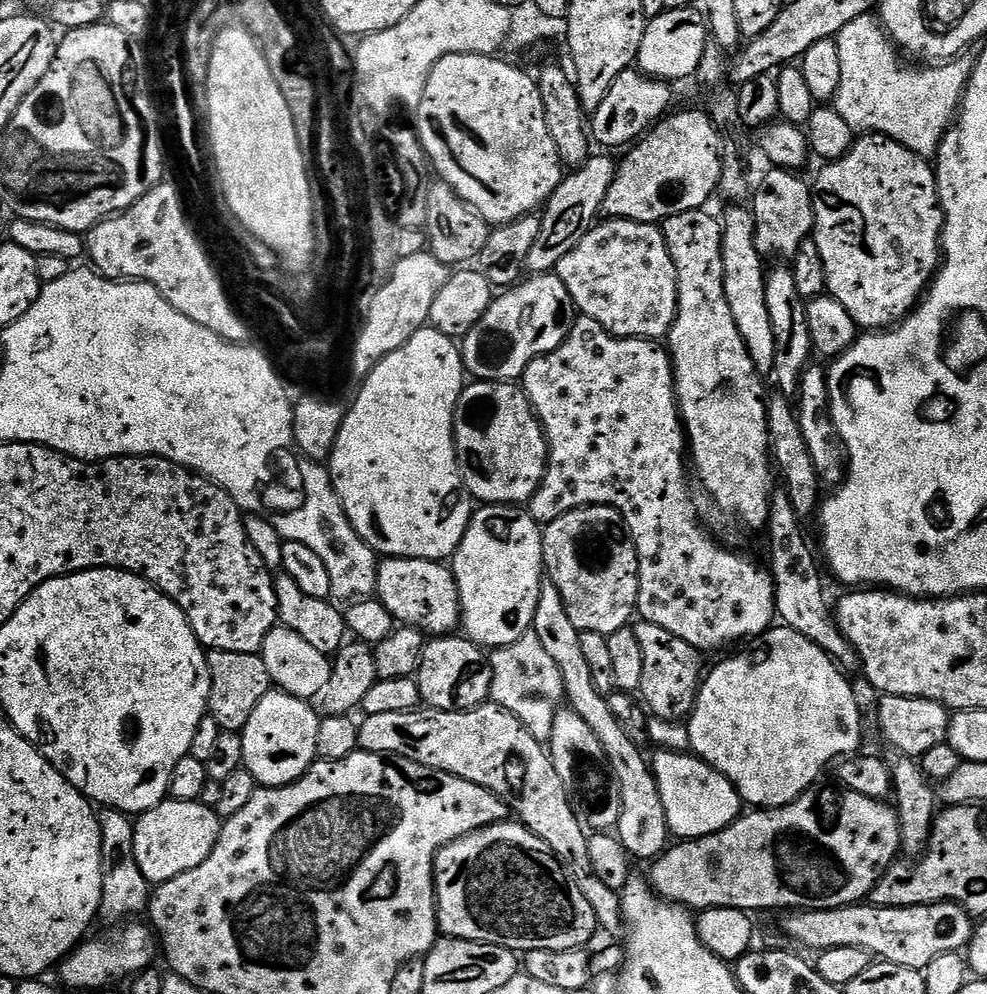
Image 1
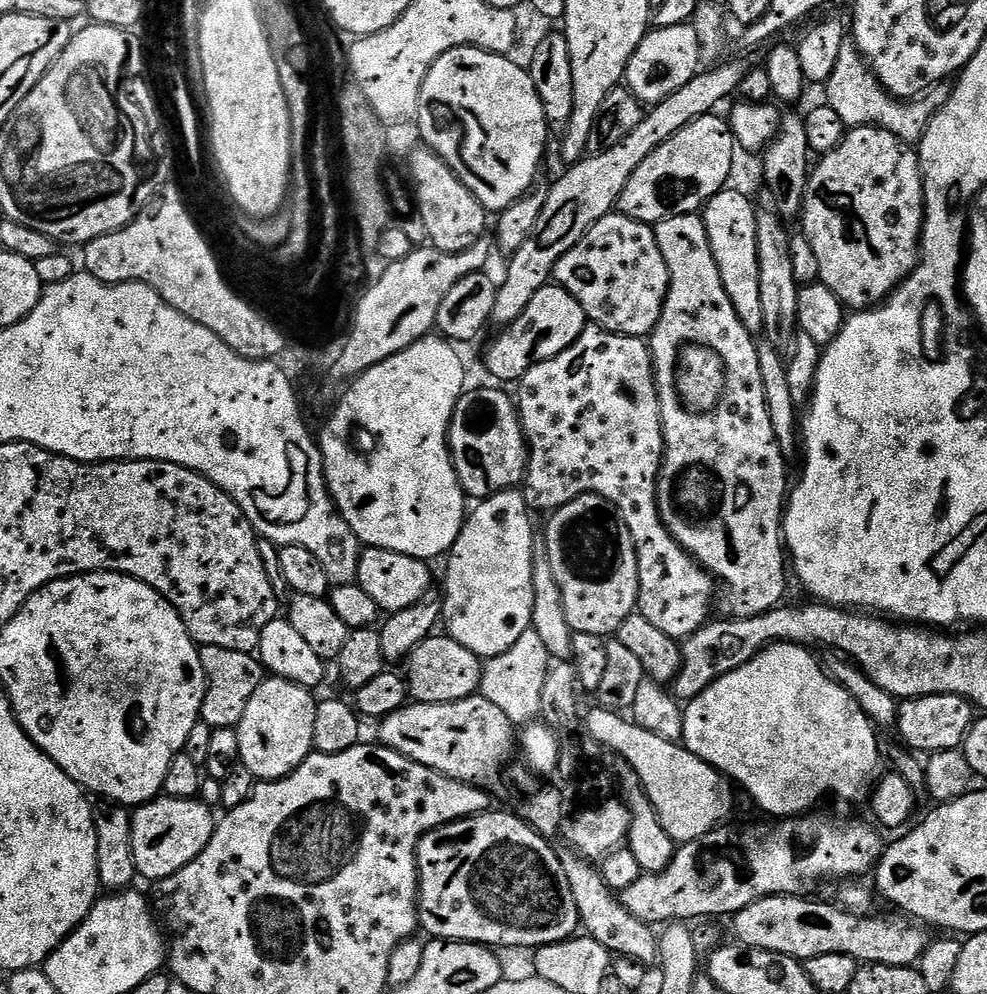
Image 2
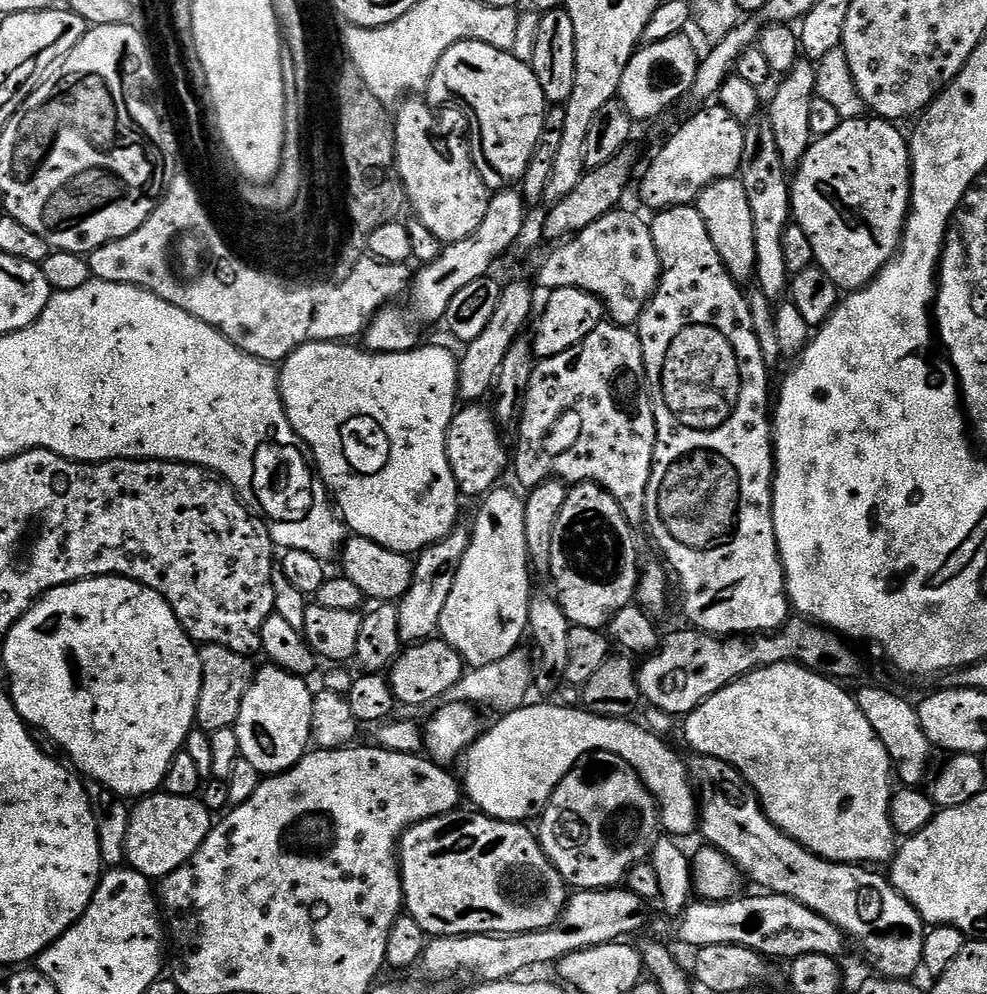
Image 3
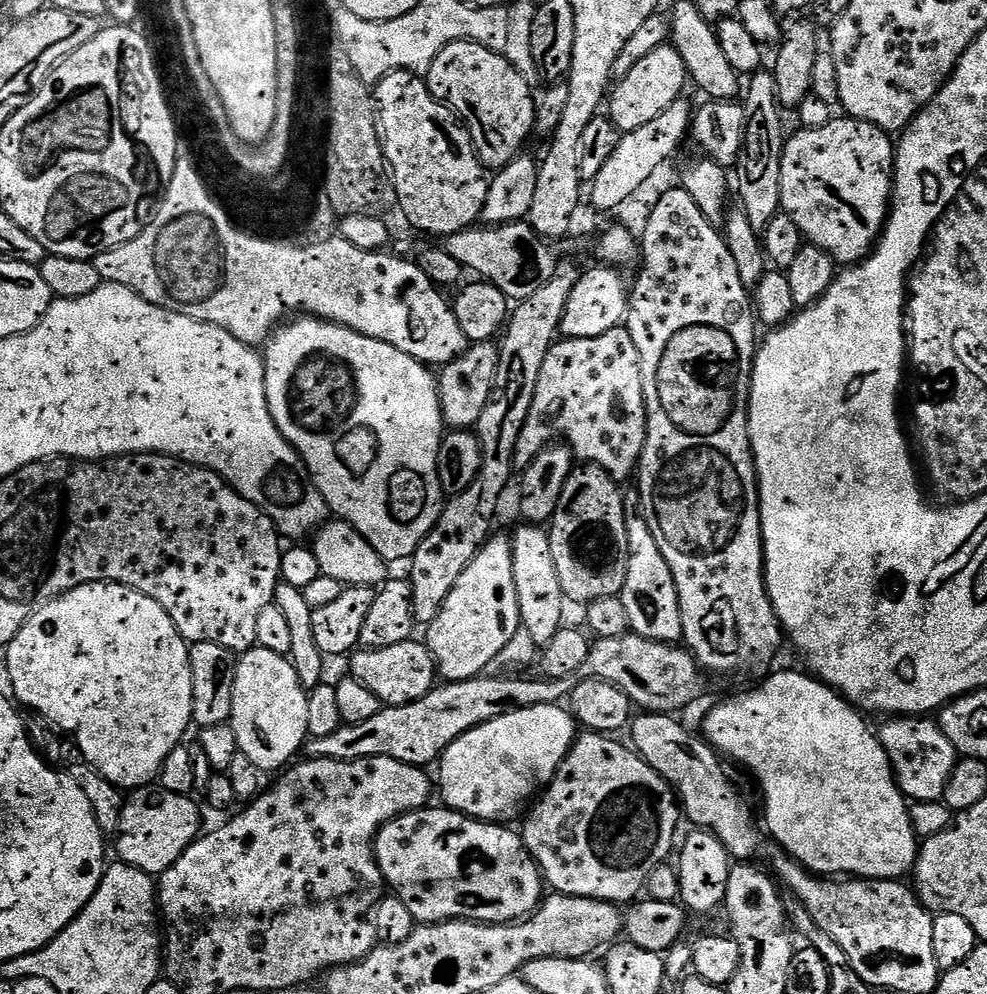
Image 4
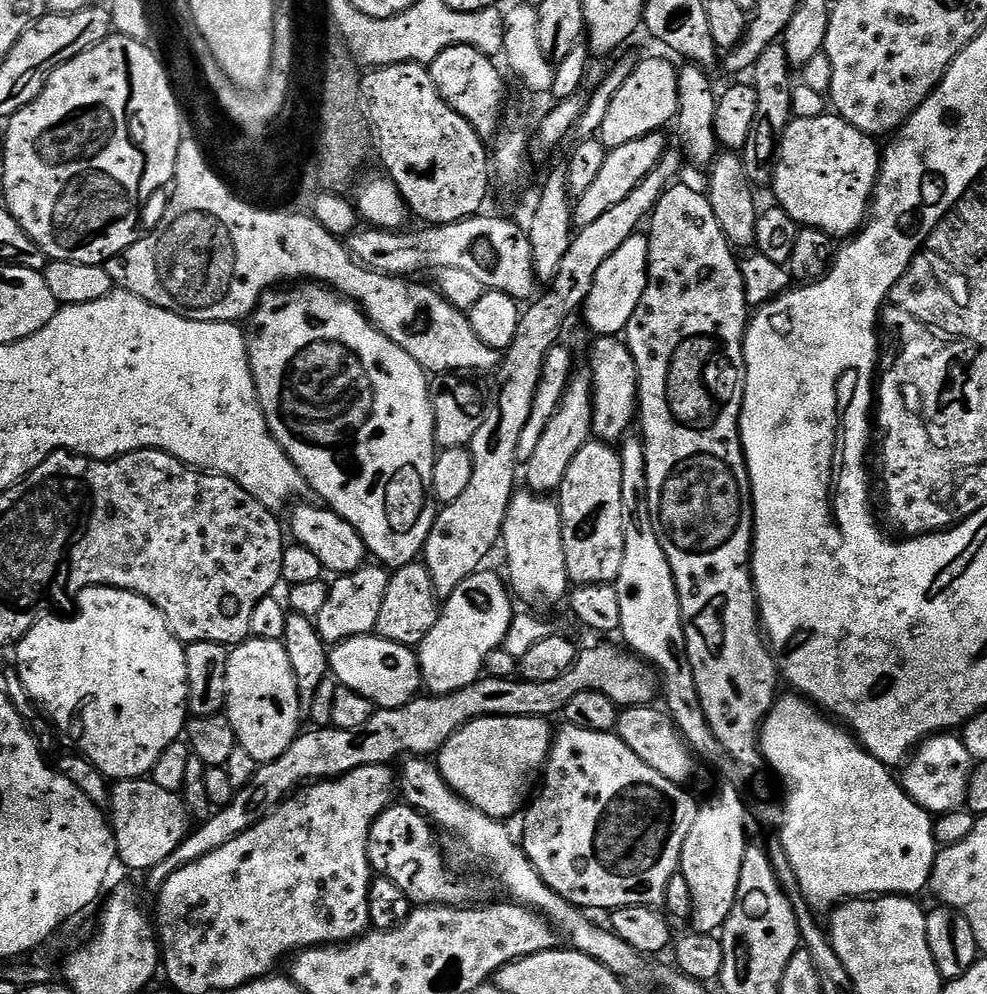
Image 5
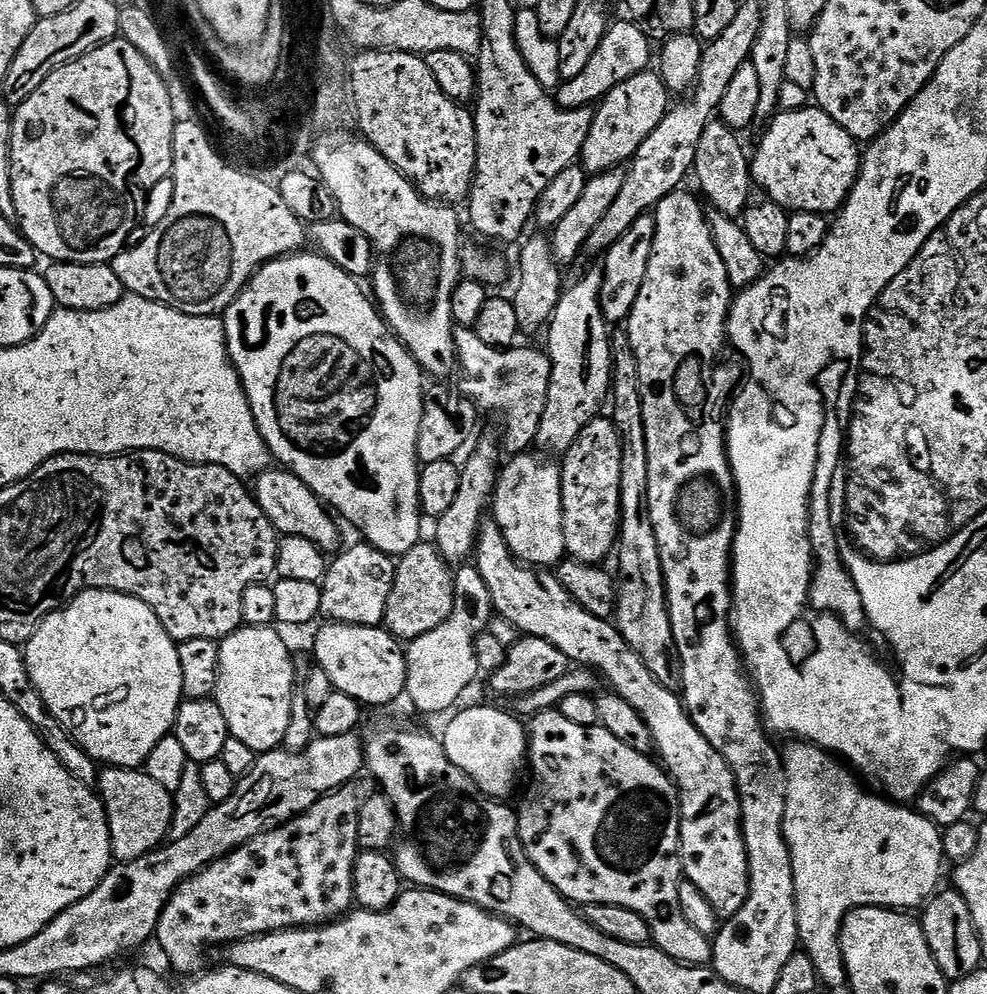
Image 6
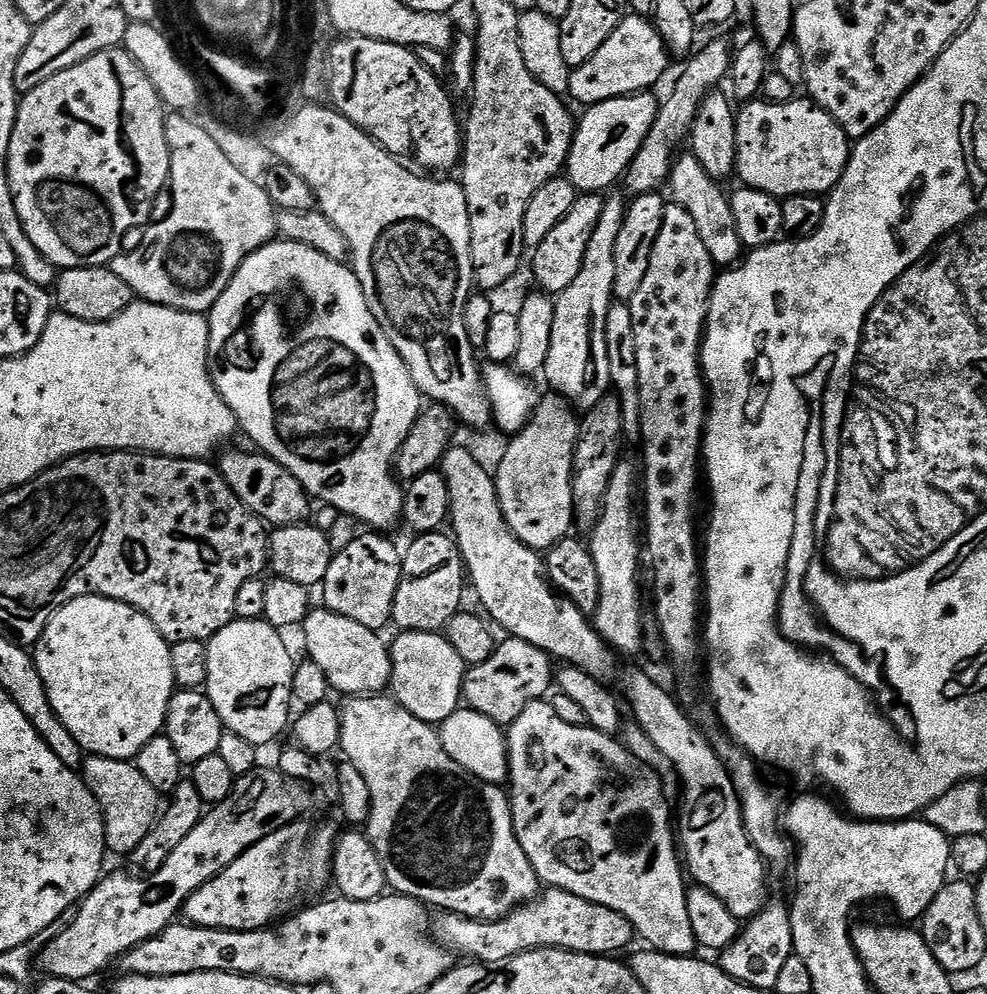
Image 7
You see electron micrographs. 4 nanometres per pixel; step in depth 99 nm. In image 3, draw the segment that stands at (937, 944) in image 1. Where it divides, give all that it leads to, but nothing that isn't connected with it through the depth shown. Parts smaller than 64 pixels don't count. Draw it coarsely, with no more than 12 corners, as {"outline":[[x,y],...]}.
{"outline":[[794,898],[697,899],[692,950],[746,946],[791,962],[839,957],[846,937]]}

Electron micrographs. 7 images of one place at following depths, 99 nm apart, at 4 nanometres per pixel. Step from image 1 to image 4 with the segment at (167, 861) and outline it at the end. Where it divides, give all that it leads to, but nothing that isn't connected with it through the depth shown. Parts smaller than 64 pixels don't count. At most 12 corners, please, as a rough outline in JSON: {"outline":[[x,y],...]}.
{"outline":[[129,791],[119,859],[153,878],[202,832],[192,796]]}

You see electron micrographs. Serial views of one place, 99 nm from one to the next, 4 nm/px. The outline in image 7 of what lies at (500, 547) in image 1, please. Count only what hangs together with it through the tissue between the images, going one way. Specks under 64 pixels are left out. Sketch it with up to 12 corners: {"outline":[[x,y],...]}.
{"outline":[[440,632],[391,641],[391,691],[443,725],[462,704],[466,665]]}

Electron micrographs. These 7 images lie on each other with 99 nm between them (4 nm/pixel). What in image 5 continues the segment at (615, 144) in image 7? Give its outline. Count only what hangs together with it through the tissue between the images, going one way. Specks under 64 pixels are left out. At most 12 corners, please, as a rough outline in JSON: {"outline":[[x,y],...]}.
{"outline":[[636,60],[598,138],[611,150],[667,129],[678,68]]}

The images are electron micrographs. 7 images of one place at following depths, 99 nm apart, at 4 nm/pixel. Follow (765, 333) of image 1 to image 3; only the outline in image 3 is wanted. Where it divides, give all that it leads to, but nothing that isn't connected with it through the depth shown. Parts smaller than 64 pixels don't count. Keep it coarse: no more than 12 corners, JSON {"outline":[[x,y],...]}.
{"outline":[[736,176],[694,207],[737,284],[756,274],[754,218]]}

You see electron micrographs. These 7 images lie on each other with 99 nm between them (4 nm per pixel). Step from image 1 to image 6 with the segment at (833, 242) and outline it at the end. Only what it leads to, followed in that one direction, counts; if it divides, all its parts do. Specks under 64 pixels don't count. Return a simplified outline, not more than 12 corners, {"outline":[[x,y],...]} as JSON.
{"outline":[[819,106],[777,111],[750,160],[789,213],[839,213],[862,148]]}

